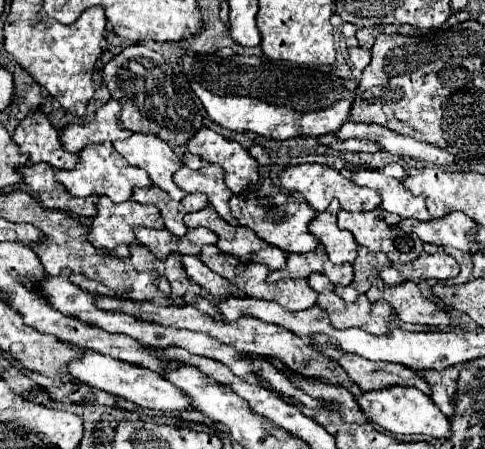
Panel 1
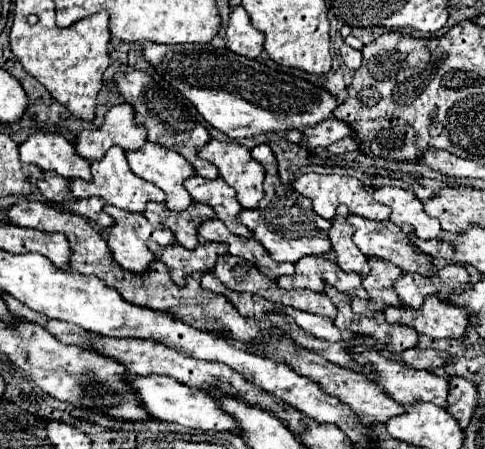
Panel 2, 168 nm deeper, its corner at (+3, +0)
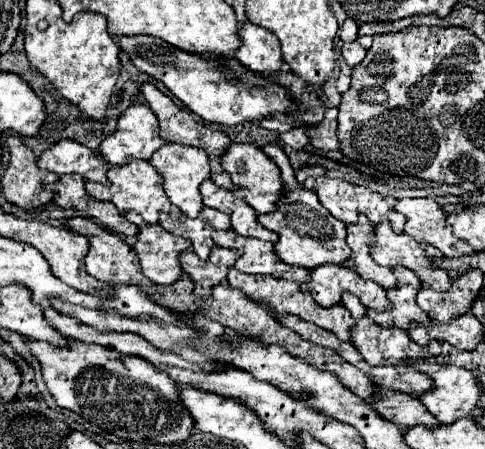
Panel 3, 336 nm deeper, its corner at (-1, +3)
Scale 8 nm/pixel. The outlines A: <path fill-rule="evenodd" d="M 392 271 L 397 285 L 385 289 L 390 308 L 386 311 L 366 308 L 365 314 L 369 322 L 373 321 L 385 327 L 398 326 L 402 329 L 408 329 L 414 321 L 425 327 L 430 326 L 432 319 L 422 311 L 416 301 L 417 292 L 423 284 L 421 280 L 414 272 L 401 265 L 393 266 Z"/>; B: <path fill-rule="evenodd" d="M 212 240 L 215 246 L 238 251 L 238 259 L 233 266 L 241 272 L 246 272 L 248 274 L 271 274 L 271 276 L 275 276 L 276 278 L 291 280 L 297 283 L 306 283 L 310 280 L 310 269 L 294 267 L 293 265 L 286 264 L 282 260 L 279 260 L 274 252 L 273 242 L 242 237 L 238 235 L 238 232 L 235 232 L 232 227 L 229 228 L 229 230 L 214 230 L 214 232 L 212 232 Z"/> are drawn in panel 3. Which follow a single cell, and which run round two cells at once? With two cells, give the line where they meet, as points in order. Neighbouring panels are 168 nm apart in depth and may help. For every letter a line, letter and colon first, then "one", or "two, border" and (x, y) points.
A: one
B: one

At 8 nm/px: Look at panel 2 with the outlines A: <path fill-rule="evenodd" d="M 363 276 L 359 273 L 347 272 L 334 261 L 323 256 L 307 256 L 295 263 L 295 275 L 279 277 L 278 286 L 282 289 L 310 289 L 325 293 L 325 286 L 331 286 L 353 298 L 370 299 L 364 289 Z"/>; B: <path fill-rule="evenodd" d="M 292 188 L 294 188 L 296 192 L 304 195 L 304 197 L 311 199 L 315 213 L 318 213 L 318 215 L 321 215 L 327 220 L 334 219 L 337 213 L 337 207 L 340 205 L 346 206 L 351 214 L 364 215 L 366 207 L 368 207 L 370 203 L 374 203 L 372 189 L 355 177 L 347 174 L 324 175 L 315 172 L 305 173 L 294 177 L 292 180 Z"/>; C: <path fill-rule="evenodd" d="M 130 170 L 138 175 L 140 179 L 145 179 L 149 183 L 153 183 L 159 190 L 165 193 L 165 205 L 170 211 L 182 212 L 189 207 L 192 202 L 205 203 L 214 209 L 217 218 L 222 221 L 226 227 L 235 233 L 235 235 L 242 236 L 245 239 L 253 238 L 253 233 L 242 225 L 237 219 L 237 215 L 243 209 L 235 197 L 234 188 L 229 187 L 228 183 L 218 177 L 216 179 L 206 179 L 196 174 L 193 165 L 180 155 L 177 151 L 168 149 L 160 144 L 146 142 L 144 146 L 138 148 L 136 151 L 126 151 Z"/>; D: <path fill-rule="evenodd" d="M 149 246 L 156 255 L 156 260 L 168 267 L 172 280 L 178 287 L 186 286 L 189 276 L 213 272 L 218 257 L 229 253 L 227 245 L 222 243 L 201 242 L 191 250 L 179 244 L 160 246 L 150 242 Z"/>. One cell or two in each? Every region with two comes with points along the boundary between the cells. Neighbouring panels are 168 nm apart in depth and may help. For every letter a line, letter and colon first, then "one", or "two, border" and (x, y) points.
A: one
B: one
C: two, border (196, 174), (190, 176), (183, 183), (183, 187), (193, 201)
D: one

